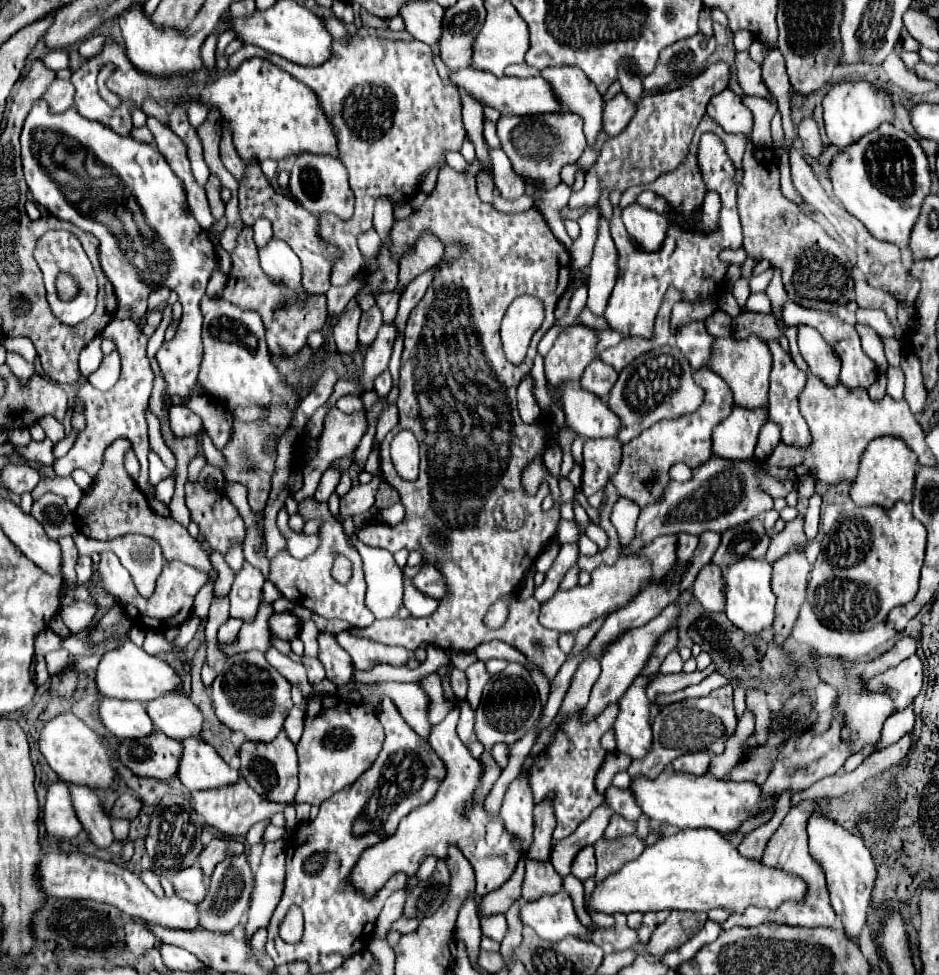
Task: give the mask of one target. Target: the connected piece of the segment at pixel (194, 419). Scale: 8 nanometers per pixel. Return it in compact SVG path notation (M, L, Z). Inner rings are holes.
M174 405L170 409L170 429L176 437L200 435L202 419L194 411L190 411L186 405Z

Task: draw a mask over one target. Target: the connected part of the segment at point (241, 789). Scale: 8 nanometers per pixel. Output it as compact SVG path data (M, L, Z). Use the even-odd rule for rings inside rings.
M244 777L238 779L238 783L228 785L226 789L210 789L210 791L198 791L194 793L194 801L196 801L196 813L204 817L204 821L212 827L216 827L218 831L226 833L226 835L246 835L248 829L266 819L272 817L278 811L284 811L285 804L268 803L266 799L262 799L248 783Z

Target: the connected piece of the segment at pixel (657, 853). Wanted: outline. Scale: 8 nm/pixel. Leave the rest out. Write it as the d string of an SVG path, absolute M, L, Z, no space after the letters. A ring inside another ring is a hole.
M684 829L674 835L658 839L646 847L640 857L628 861L620 871L596 883L590 899L584 903L586 911L596 913L646 913L662 909L708 911L724 907L740 913L748 905L776 909L788 899L802 899L806 885L800 877L784 871L768 869L758 861L744 859L738 849L728 843L714 829Z

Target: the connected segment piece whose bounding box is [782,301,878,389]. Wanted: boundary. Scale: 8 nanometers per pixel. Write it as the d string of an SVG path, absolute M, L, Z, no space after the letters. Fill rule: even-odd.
M786 301L786 305L782 307L782 321L786 321L786 325L796 325L796 323L806 323L814 329L818 329L818 333L832 345L832 349L838 353L840 361L842 361L842 371L840 371L840 381L850 387L850 389L856 389L856 387L870 387L878 375L878 367L876 363L864 355L862 351L862 345L860 345L860 337L856 333L854 327L850 327L848 323L840 321L836 315L832 313L824 313L824 311L814 311L814 309L806 309L794 301Z

